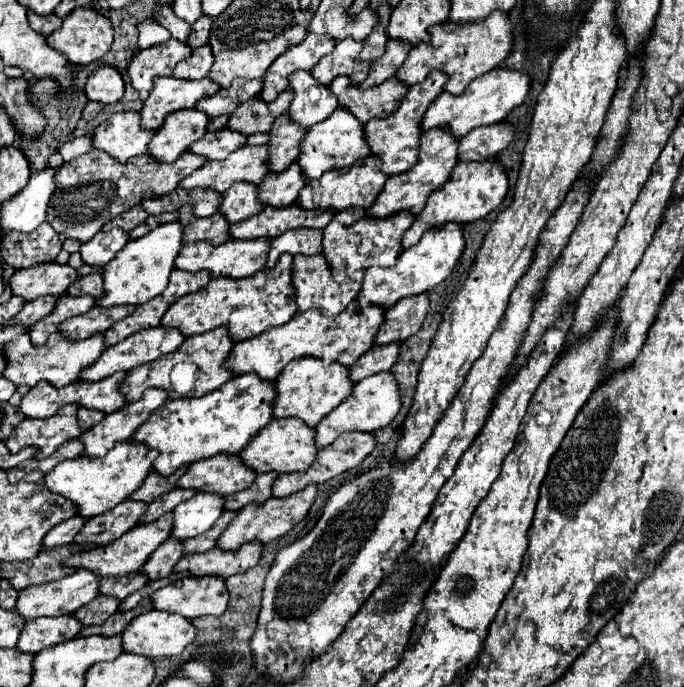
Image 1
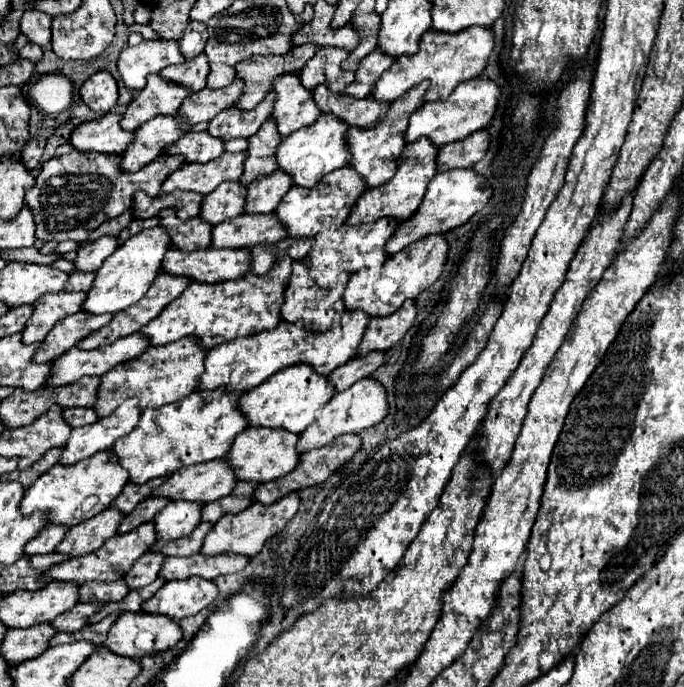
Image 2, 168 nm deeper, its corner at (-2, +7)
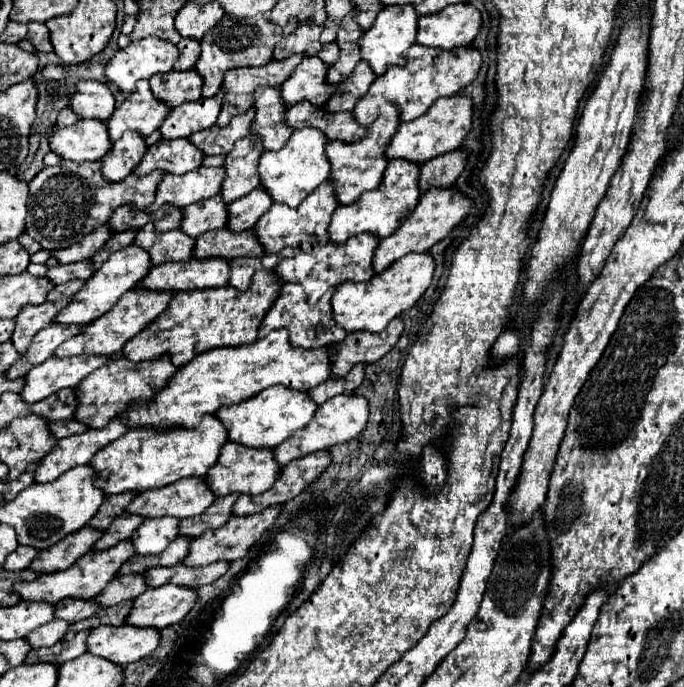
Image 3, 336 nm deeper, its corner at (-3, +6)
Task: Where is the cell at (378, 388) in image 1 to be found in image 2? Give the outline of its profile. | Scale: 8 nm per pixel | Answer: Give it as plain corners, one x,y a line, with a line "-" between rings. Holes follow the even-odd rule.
364,377
364,379
356,381
350,389
336,393
332,397
332,401
328,401
320,409
320,413
316,413
316,421
300,435
298,451
304,453
304,451
316,449
316,447
324,447
324,445
332,443
340,433
360,433
362,429
368,429
368,427
380,423
386,415
388,415
386,387
372,377

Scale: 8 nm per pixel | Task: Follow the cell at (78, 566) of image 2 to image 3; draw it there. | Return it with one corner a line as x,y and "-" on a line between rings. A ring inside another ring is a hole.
129,540
119,542
117,546
113,546
109,550
103,550
103,552
87,552
73,566
69,566
67,570
53,572
53,574
43,574
33,582
21,582
21,584
13,586
11,592
17,594
25,602
49,602
49,604
55,604
55,602
63,600
63,598
89,600
89,598
97,596
117,576
117,570
121,568
121,564
133,554
135,554
135,550
133,550
133,544

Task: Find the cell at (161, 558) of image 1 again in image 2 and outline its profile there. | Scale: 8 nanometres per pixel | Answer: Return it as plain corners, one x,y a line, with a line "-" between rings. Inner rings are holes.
154,551
144,553
134,563
134,567
126,573
124,581
130,585
130,589
140,589
140,587
152,583
158,577
158,573
160,573
160,569
164,565
164,559
166,557
162,553
154,553

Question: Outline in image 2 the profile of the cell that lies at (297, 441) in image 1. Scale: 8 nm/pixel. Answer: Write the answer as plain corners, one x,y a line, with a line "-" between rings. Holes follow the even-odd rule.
244,429
236,439
232,449
226,455
226,461
234,467
236,477
242,481
256,481
256,483
268,483
272,479
284,477
300,463
300,453
296,449
298,435
288,433
286,429

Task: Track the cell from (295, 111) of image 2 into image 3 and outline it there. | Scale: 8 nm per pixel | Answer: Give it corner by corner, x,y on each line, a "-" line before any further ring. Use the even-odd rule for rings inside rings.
257,88
253,94
255,118
251,124
251,134
261,136
265,150
281,150
289,140
291,132
285,126
285,106
281,106
279,88

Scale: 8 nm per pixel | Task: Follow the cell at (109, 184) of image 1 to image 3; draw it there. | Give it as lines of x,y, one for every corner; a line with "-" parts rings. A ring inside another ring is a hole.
63,160
59,166
43,168
29,182
27,234
33,240
37,240
45,250
71,246
79,242
81,236
107,224
109,214
113,214
115,208
125,204
137,210
137,202
133,202
133,190
129,190
129,182
125,182
125,178
117,184
105,182
101,178
99,162
75,164
75,162

